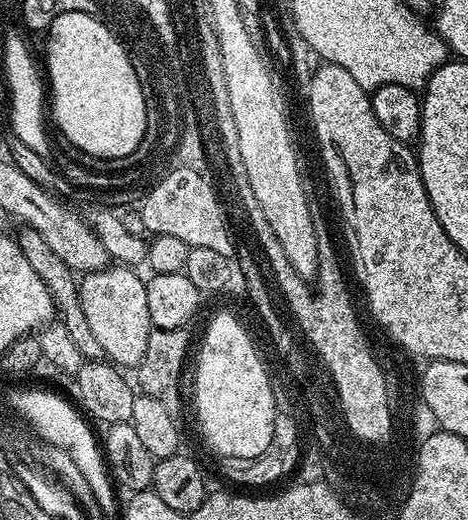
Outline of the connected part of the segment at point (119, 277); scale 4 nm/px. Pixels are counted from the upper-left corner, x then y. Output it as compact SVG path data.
M107 266L99 272L85 273L77 285L80 305L84 308L92 337L100 342L103 357L122 370L137 369L144 358L144 350L148 350L148 338L152 331L146 280L134 272L137 271L130 266Z

